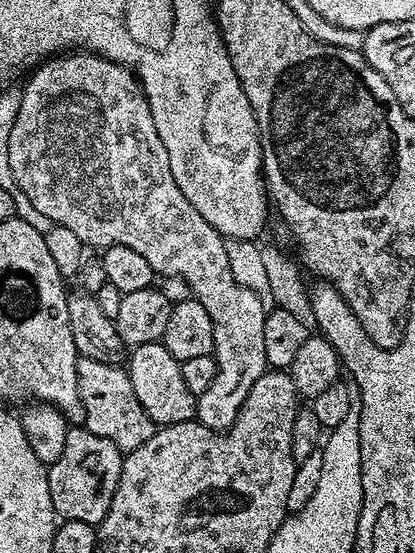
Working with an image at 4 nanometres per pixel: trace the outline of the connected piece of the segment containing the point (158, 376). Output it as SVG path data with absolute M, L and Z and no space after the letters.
M162 342L139 345L128 352L127 370L135 397L139 397L139 405L143 405L147 417L151 417L151 421L158 427L182 423L197 414L197 396L187 389L181 365L178 359L167 353Z

